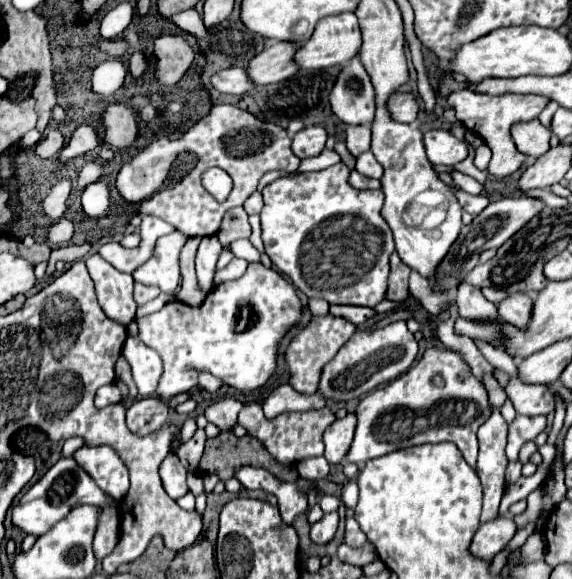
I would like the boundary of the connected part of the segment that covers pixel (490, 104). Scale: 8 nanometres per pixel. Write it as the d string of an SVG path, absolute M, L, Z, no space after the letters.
M460 90L460 92L452 92L448 96L448 104L450 108L454 108L456 118L470 130L476 132L492 150L492 160L488 164L488 174L494 178L506 178L510 174L514 174L516 170L522 168L522 164L526 164L528 156L524 156L512 136L510 136L510 126L512 122L518 120L532 120L538 118L538 114L544 110L548 98L538 96L538 94L500 94L500 96L490 96L490 94L478 94L472 90Z

